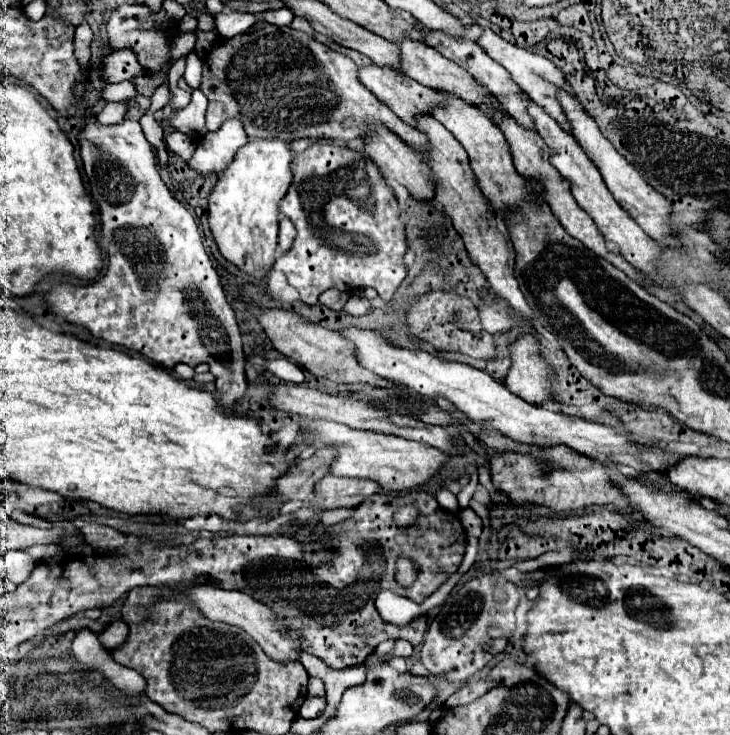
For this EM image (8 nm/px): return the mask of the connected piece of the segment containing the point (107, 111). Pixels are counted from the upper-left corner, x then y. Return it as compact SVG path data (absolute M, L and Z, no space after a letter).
M111 102L111 104L105 104L103 110L97 114L97 120L101 124L117 124L123 120L125 112L131 108L129 102Z

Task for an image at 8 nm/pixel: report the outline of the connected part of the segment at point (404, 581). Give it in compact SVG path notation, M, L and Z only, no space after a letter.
M399 558L397 560L397 576L395 576L395 580L401 584L401 586L411 586L413 582L415 582L415 578L417 578L417 572L415 572L415 568L413 568L413 564L407 560L407 558Z

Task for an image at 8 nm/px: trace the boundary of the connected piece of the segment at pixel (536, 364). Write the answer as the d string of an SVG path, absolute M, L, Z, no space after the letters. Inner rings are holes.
M527 334L511 344L511 368L505 378L505 388L529 404L555 402L551 398L551 368L539 354L539 342Z

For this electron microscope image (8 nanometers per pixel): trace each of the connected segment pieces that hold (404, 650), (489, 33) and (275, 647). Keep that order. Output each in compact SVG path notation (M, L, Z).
M395 640L393 650L391 650L391 652L387 652L385 656L379 656L379 660L381 660L381 662L387 662L387 660L391 660L391 658L395 658L395 656L407 658L407 656L411 656L411 652L413 652L411 642L407 642L407 640Z
M485 28L483 34L479 36L477 44L495 60L499 62L509 74L511 78L521 84L521 88L531 96L531 100L537 100L537 104L541 104L541 108L545 108L545 112L549 112L549 116L555 116L555 120L573 136L573 128L569 124L569 120L565 120L565 112L561 112L561 104L557 104L557 88L565 88L565 92L571 92L573 96L573 90L569 88L569 82L565 80L565 74L545 56L539 56L535 52L529 52L529 50L523 50L523 48L517 48L513 44L509 44L507 40L503 40L501 36L497 36L493 30Z
M199 584L189 588L189 594L181 594L181 596L189 596L189 600L197 602L201 612L209 618L209 620L219 620L219 622L227 622L233 626L243 628L249 636L253 636L263 652L273 658L273 660L281 660L281 662L289 662L289 660L299 660L301 654L301 640L297 640L297 632L293 632L293 628L285 628L283 620L277 620L277 614L265 606L263 602L253 600L249 594L245 592L233 592L233 590L223 590L211 584Z

